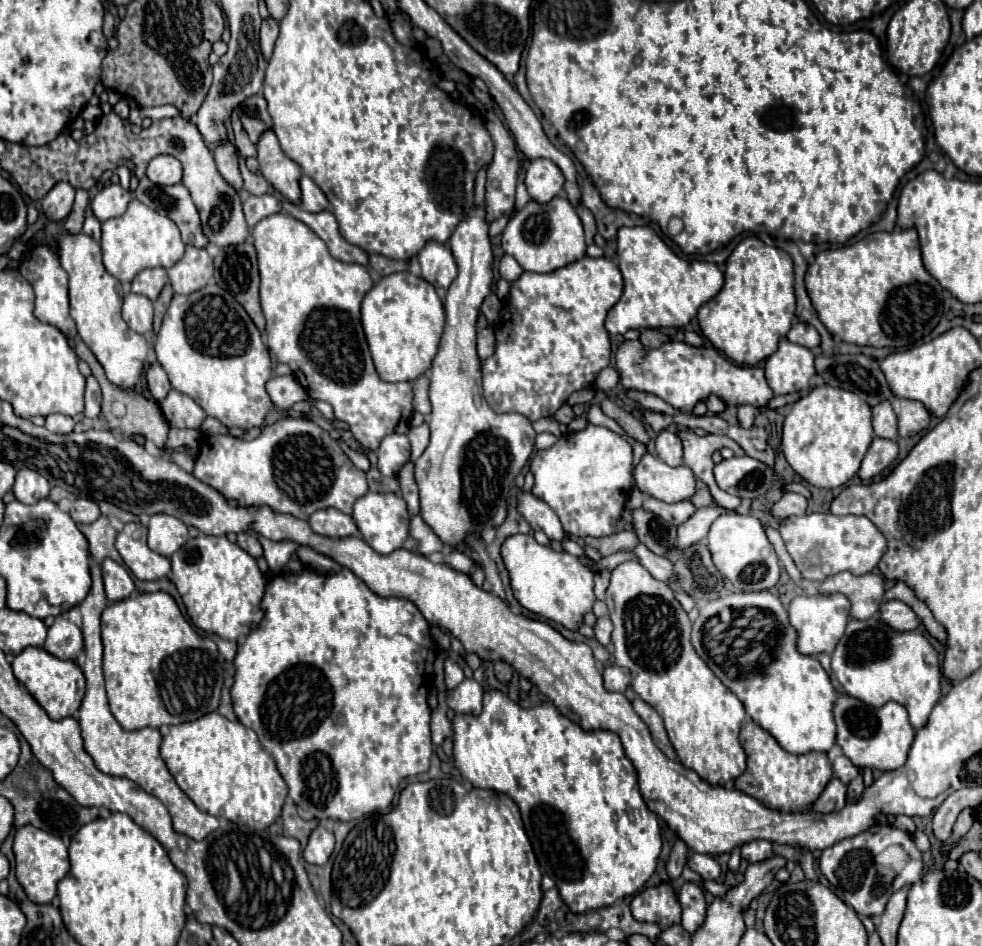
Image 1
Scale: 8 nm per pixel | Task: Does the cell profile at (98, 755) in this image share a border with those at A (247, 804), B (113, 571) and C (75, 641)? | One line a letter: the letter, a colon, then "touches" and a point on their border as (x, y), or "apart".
A: touches (178, 784)
B: touches (103, 584)
C: touches (82, 636)

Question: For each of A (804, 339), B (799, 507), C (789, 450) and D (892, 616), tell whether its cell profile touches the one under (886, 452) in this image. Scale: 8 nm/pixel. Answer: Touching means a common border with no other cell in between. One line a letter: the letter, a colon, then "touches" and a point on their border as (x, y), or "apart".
A: apart
B: apart
C: touches (864, 455)
D: apart

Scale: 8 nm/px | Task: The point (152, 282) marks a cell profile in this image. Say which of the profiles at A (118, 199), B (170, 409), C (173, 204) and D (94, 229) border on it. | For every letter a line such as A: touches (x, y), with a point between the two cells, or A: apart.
A: apart
B: apart
C: apart
D: apart

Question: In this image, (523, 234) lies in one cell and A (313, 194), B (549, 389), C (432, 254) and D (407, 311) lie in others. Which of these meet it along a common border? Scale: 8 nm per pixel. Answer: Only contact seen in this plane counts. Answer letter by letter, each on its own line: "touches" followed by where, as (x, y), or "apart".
A: apart
B: touches (555, 269)
C: apart
D: apart

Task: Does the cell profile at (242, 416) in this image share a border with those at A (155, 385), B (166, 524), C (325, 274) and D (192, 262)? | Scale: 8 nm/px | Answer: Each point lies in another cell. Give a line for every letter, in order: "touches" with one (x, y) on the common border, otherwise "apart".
A: touches (164, 371)
B: apart
C: touches (267, 347)
D: touches (193, 291)

